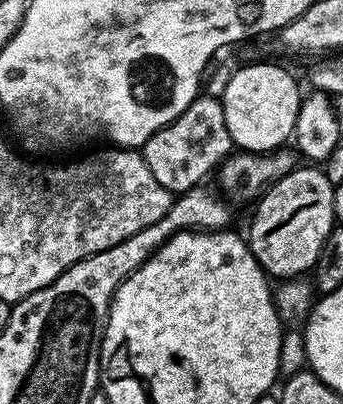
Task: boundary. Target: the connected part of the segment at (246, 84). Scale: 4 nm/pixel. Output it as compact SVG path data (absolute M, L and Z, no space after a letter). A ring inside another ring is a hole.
M255 62L236 69L231 75L223 97L225 128L229 128L232 143L243 152L278 150L295 132L295 121L301 101L295 78L283 66L271 62Z

